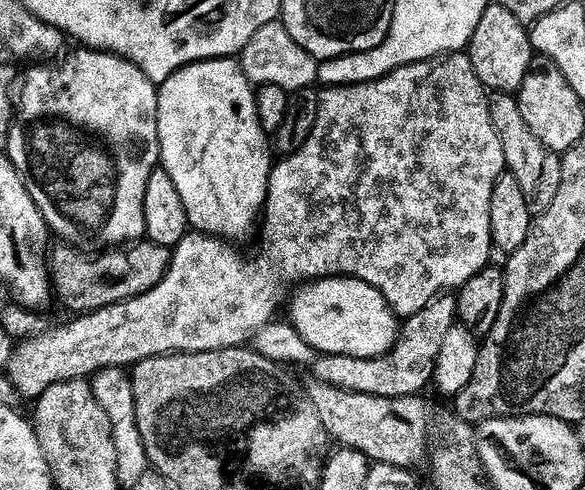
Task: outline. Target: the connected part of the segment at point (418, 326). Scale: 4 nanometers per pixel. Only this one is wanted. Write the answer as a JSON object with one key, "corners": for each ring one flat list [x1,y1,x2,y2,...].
{"corners":[[443,294,430,303,420,314,405,317,398,333,394,349,386,356,376,358,352,358,351,356,322,356,312,365,313,379,321,384,336,386,356,394,372,394,380,398,400,398,425,393,430,380,435,379,434,367,448,330,456,327,458,301,453,295]]}

